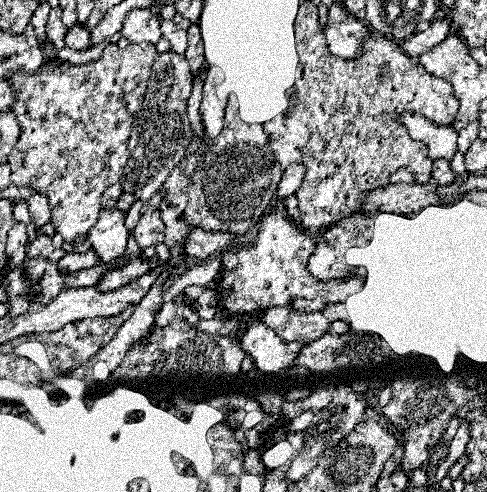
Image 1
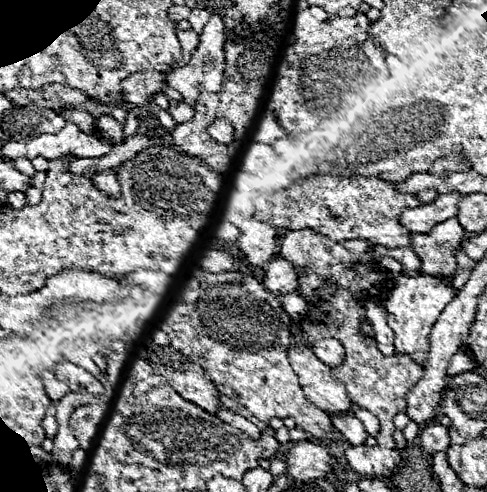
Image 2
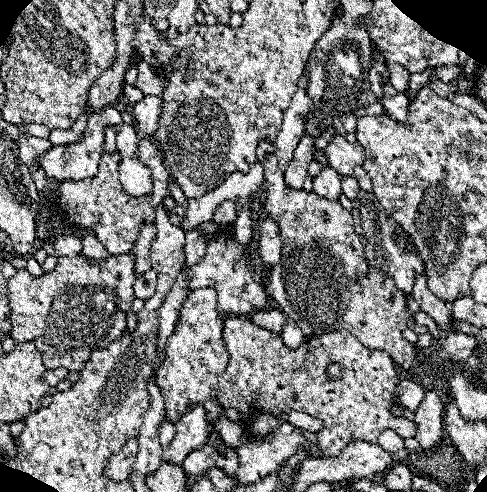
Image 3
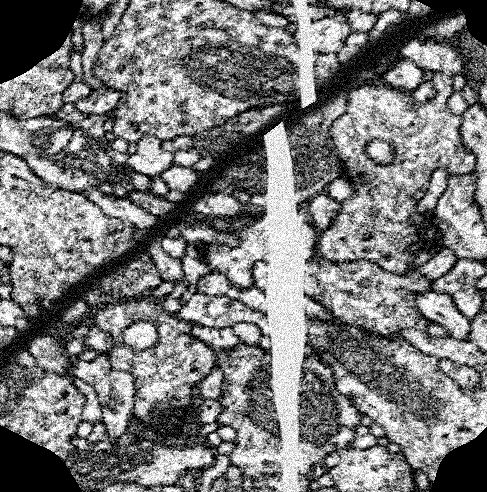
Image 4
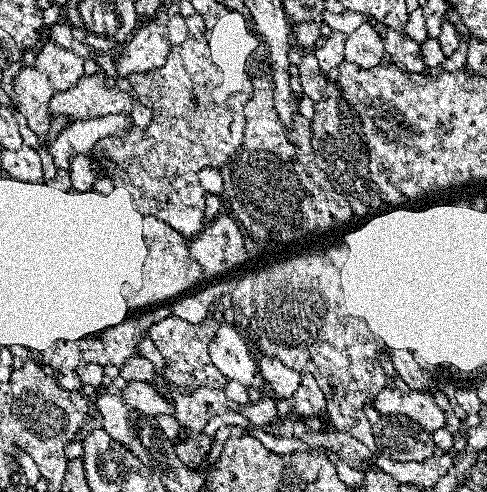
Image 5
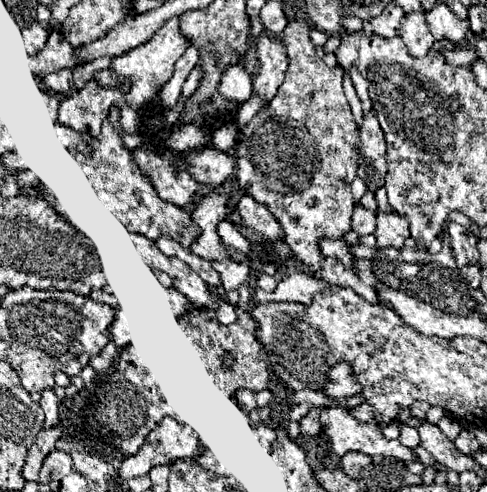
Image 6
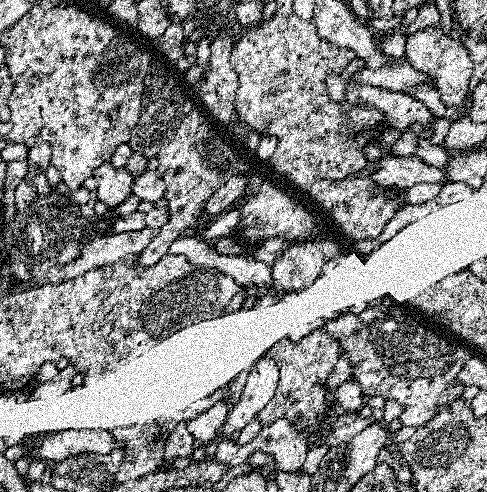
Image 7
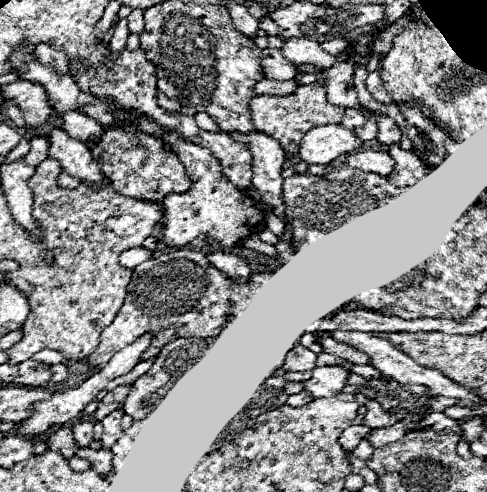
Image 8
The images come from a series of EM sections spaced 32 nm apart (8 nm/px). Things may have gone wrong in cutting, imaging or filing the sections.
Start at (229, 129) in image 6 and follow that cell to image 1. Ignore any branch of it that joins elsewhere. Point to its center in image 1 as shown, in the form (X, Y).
(291, 182)

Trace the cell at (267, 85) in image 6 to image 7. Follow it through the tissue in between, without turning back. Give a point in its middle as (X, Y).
(281, 66)

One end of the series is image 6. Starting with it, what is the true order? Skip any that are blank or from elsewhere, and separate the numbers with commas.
6, 2, 4, 3, 7, 5, 8, 1

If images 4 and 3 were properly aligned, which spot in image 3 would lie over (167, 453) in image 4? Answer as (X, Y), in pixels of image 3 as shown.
(23, 213)

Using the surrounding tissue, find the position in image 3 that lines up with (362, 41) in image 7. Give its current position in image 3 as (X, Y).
(333, 469)

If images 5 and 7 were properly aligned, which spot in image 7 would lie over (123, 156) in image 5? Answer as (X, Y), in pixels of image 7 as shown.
(356, 122)

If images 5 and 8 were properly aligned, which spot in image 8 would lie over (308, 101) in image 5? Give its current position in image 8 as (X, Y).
(130, 379)

